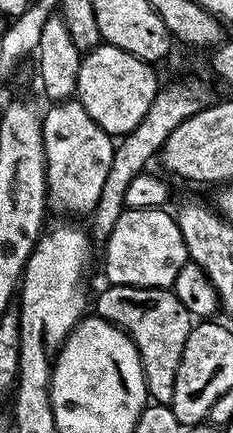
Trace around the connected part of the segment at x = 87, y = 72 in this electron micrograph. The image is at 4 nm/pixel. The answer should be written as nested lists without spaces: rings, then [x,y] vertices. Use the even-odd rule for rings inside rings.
[[[104,43],[88,50],[81,58],[76,96],[87,115],[104,133],[126,135],[147,115],[159,90],[154,66],[114,45]]]

